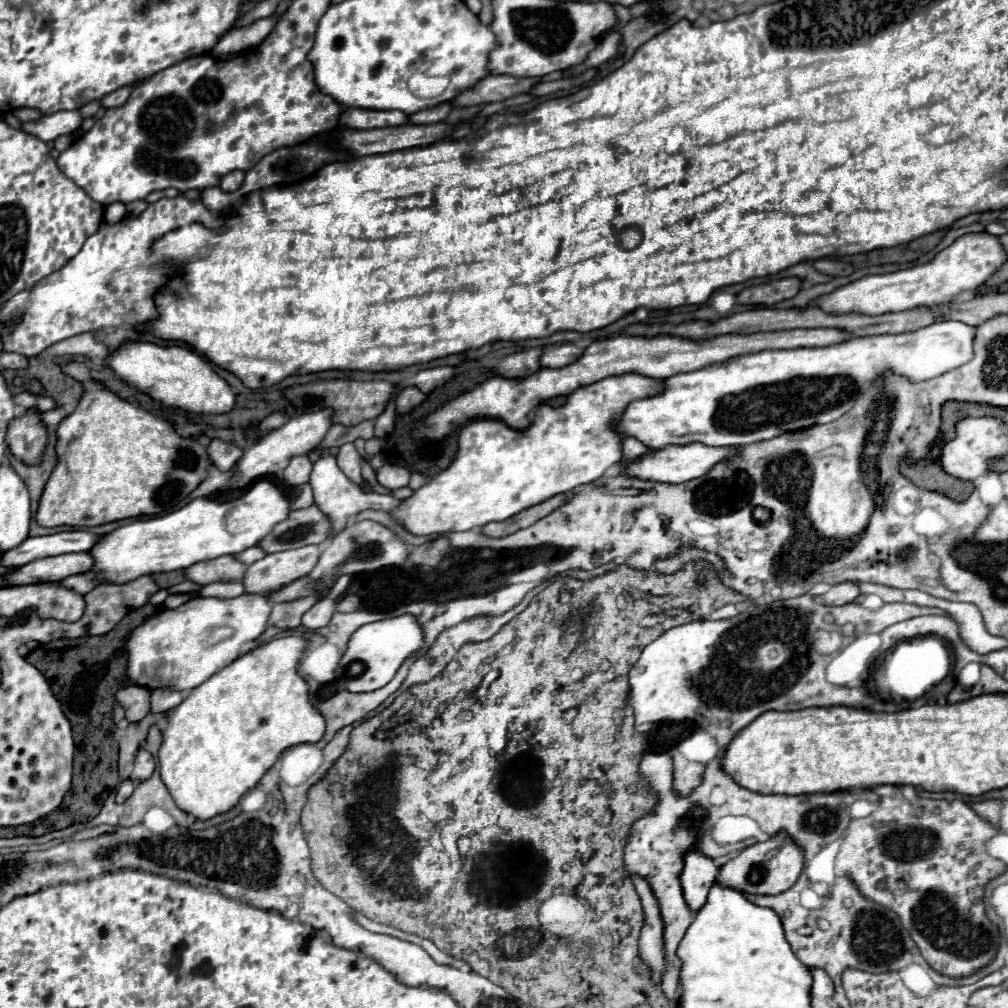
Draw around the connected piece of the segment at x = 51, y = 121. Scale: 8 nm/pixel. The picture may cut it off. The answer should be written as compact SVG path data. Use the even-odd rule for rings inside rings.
M70 110L70 112L56 112L50 116L42 116L34 122L24 122L22 130L26 134L32 134L36 138L40 138L42 142L50 142L62 134L72 134L82 122L82 116L78 110Z

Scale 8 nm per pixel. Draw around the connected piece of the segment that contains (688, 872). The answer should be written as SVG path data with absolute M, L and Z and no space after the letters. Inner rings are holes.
M688 852L684 856L684 870L680 882L684 890L684 900L692 912L698 912L706 904L708 892L716 882L716 876L718 876L718 866L714 864L714 860L698 852Z

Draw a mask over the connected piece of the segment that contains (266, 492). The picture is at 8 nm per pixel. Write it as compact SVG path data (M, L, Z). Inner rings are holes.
M270 480L256 482L244 496L230 502L194 498L180 510L146 520L134 520L100 536L90 548L94 556L92 572L106 576L106 584L128 584L144 574L184 570L196 562L238 554L264 538L278 522L290 514L290 500Z

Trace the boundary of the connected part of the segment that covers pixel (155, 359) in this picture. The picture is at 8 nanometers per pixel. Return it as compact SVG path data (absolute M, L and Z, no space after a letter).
M128 342L124 348L110 354L110 368L130 386L162 402L164 406L178 408L192 414L224 414L236 406L236 394L194 350L182 346L162 348L150 342Z

